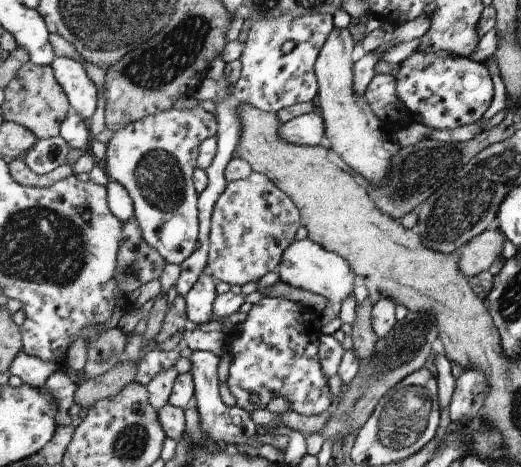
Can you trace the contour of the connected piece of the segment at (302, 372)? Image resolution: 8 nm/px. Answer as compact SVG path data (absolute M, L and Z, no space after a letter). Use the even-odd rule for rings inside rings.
M263 297L259 300L248 313L247 320L245 320L237 330L234 330L229 334L229 345L231 347L228 350L234 355L234 360L230 367L230 376L227 382L231 392L233 392L233 395L237 398L237 406L247 410L251 414L257 414L259 411L265 409L265 406L269 404L269 401L272 398L281 397L288 402L288 410L293 410L293 412L303 414L303 416L316 416L323 414L325 411L332 410L334 406L334 395L332 394L331 386L329 385L330 378L325 376L325 372L323 372L323 368L321 368L321 360L319 360L319 342L321 342L321 336L324 334L323 328L322 312L317 312L311 308L302 306L299 302L291 302L291 300L286 300L285 298ZM253 394L257 395L259 399L255 404L251 402L251 396L253 396Z

